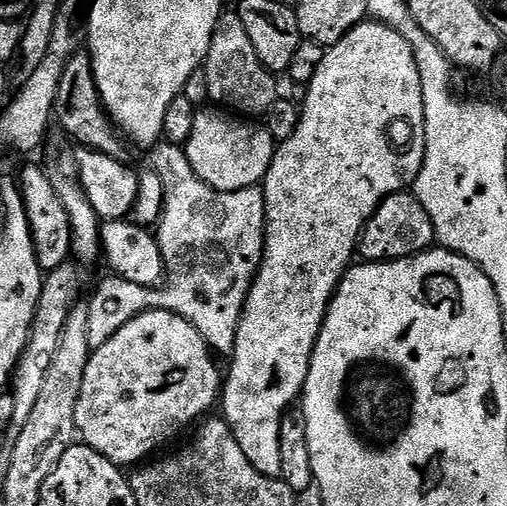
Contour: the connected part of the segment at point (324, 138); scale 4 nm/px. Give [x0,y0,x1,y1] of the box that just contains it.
[220,22,426,477]

